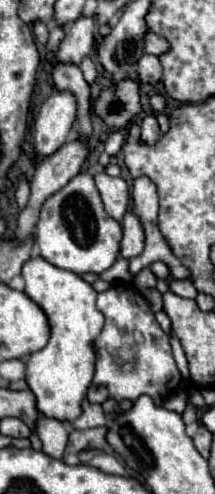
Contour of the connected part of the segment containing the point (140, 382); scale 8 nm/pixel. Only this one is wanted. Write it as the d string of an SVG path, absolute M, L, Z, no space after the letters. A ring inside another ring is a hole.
M114 285L108 291L100 293L96 303L98 303L98 309L102 311L102 315L106 317L106 323L104 323L100 337L94 343L96 373L94 373L92 385L88 387L86 399L90 403L104 403L106 399L110 399L110 395L118 403L122 399L136 401L140 395L148 395L156 403L162 403L164 399L168 399L178 389L182 375L172 357L172 347L168 341L168 335L162 331L162 327L154 319L154 313L152 313L150 305L146 303L146 299L130 285ZM134 331L138 331L142 335L140 343L134 339ZM122 345L128 345L136 355L136 369L130 373L118 371L118 367L112 359L112 351Z

